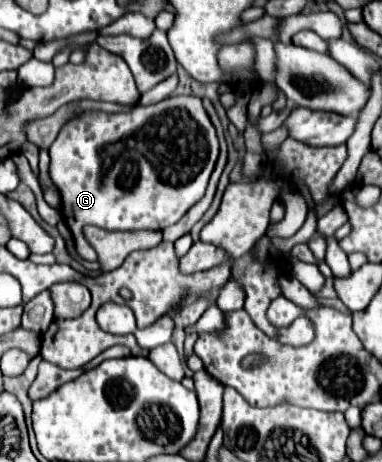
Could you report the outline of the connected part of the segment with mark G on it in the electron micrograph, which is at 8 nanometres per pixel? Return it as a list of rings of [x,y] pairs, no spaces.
[[[170,96],[154,106],[136,104],[134,110],[122,114],[92,110],[68,120],[50,146],[50,178],[60,190],[62,218],[74,236],[76,252],[84,260],[96,262],[96,250],[86,242],[84,226],[130,232],[164,230],[176,224],[204,196],[216,158],[216,130],[196,96]]]

